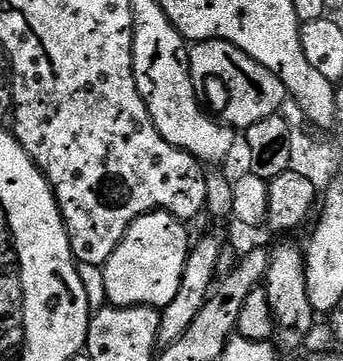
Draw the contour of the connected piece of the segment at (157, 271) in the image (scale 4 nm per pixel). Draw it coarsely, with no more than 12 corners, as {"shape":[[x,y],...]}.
{"shape":[[137,218],[101,268],[116,309],[162,311],[181,291],[188,226]]}

